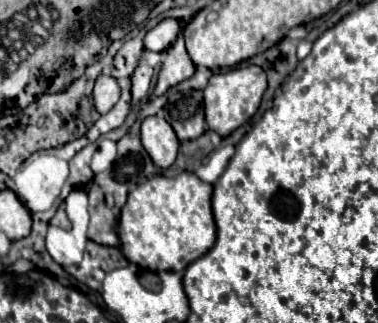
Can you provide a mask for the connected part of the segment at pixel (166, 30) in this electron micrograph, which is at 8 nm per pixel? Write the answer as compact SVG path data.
M165 18L147 32L145 48L153 50L153 52L165 52L175 42L175 36L177 36L175 18Z

